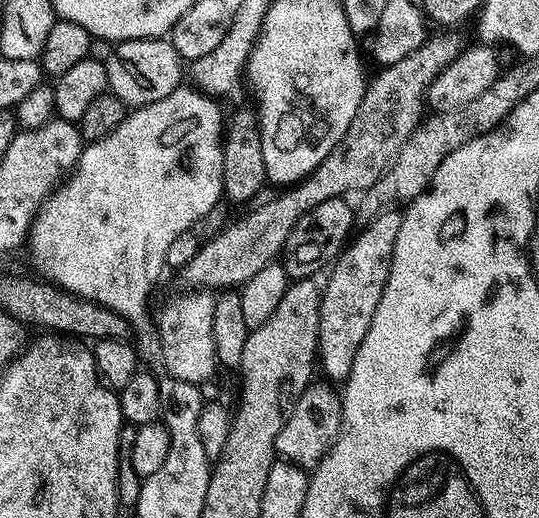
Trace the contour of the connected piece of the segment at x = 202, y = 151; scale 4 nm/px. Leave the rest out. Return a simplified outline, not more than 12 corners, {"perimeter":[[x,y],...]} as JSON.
{"perimeter":[[180,86],[84,147],[29,233],[136,352],[169,246],[223,195],[225,112]]}

